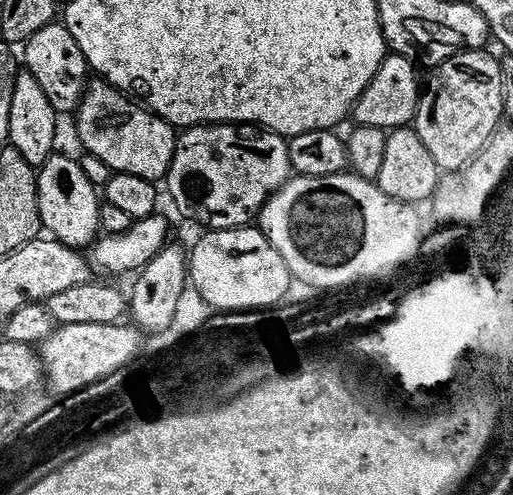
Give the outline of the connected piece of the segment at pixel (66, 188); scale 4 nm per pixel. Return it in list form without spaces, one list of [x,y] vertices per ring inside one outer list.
[[[54,153],[47,162],[36,168],[36,173],[42,228],[52,238],[66,243],[68,247],[88,248],[99,235],[99,191],[91,181],[87,181],[87,173],[83,173],[80,162],[69,155]]]

